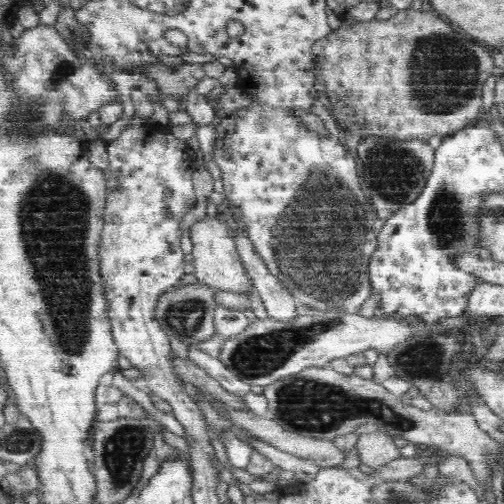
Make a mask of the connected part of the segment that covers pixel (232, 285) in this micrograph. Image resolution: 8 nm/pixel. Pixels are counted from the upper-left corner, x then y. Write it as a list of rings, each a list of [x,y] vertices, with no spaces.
[[[206,215],[202,220],[195,222],[190,228],[190,238],[193,244],[191,256],[195,267],[194,276],[200,284],[242,295],[249,295],[253,291],[252,280],[243,267],[233,235],[222,217]]]

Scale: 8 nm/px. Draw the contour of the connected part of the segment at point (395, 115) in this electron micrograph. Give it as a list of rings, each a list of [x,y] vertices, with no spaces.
[[[426,1],[422,4],[411,4],[410,8],[400,8],[398,12],[392,12],[392,16],[375,15],[372,16],[372,20],[340,18],[340,24],[336,24],[336,28],[331,30],[332,32],[328,36],[314,43],[311,49],[318,68],[316,74],[323,81],[324,89],[329,97],[326,109],[330,110],[330,114],[337,120],[337,124],[343,131],[354,132],[354,134],[360,134],[361,137],[382,136],[385,139],[427,141],[432,136],[446,137],[455,133],[466,128],[476,118],[483,116],[482,88],[484,88],[484,82],[488,80],[488,76],[495,69],[494,54],[496,52],[492,51],[488,44],[484,44],[480,40],[472,40],[472,36],[468,36],[468,32],[460,32],[460,28],[456,28],[456,24],[452,24],[448,20],[448,16],[442,16],[436,12],[436,9],[432,8],[432,4]]]

